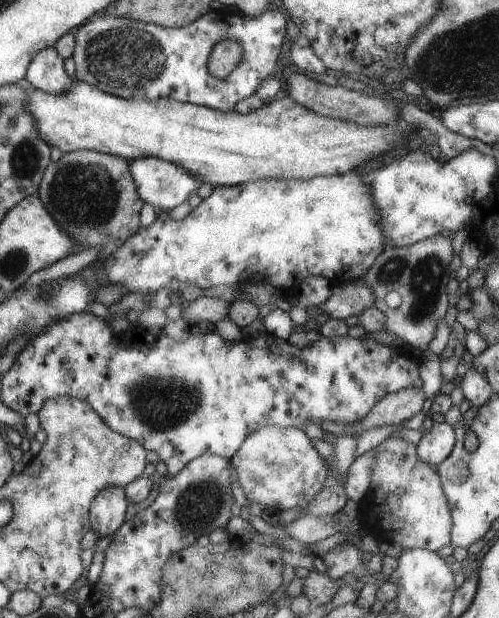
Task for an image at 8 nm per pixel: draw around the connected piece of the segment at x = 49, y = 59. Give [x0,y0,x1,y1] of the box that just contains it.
[25,47,72,94]

